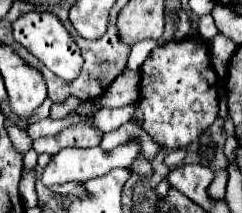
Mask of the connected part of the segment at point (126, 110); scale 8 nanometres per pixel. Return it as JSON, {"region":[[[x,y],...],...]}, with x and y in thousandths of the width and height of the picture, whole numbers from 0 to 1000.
{"region":[[[537,484],[537,493],[496,502],[496,512],[413,512],[372,559],[380,559],[380,577],[388,577],[388,596],[405,615],[455,624],[455,615],[488,606],[496,587],[545,568],[554,531],[562,531],[562,484]]]}

